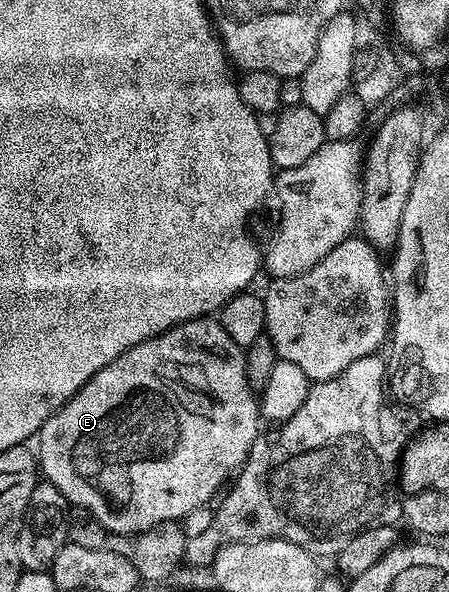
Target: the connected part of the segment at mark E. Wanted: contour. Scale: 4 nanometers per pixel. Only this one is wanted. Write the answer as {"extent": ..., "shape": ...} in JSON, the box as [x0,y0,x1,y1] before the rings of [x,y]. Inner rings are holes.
{"extent":[35,317,263,535],"shape":[[[202,317],[181,323],[177,327],[171,327],[162,335],[156,335],[127,349],[122,355],[115,357],[115,361],[111,361],[111,365],[99,369],[99,373],[95,373],[95,377],[91,377],[91,381],[87,381],[87,385],[79,388],[42,425],[35,439],[35,444],[37,443],[35,454],[44,482],[55,485],[55,489],[59,489],[59,493],[63,493],[66,504],[82,507],[84,511],[91,512],[108,531],[114,531],[120,535],[138,535],[141,531],[150,531],[160,523],[184,520],[184,515],[199,510],[217,490],[220,492],[245,464],[245,458],[249,455],[251,445],[257,440],[259,434],[257,422],[260,419],[263,419],[263,415],[259,410],[258,396],[255,394],[253,386],[247,381],[244,350],[239,345],[235,345],[235,341],[231,341],[231,337],[227,337],[227,333],[223,333],[220,322],[216,318]]]}

